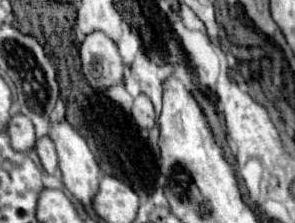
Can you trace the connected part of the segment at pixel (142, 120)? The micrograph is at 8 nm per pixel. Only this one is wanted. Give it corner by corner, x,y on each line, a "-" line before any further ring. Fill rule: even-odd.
139,95
133,103
133,119
139,127
143,129
151,129
155,125
155,111
151,101
145,95

